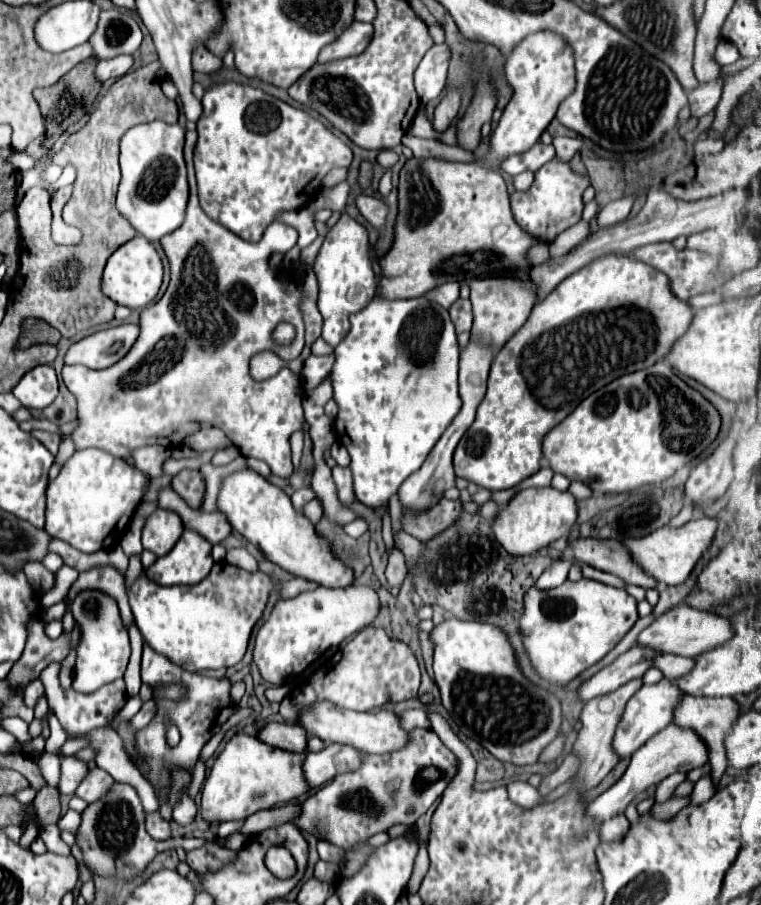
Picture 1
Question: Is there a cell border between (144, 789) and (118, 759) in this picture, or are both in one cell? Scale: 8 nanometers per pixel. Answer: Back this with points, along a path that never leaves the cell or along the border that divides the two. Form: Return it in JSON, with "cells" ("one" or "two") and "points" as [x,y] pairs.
{"cells":"one","points":[[130,776]]}

